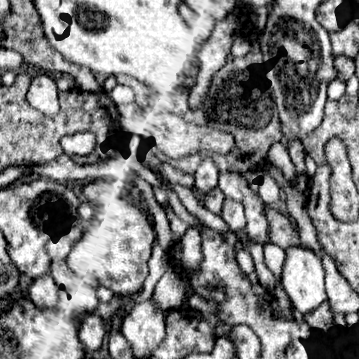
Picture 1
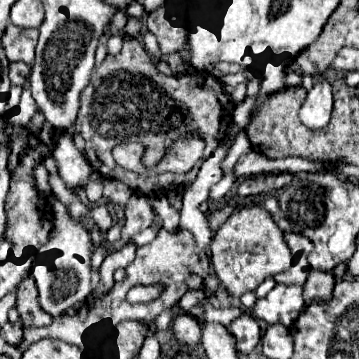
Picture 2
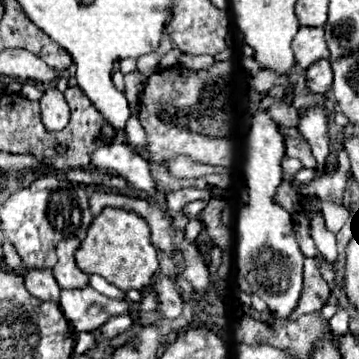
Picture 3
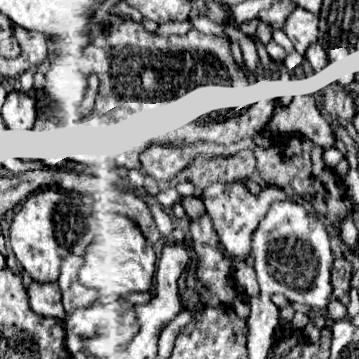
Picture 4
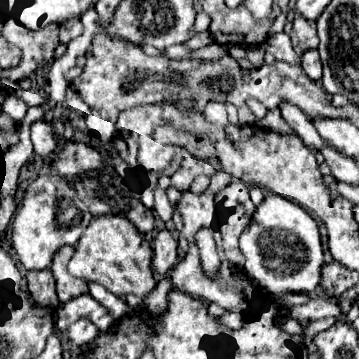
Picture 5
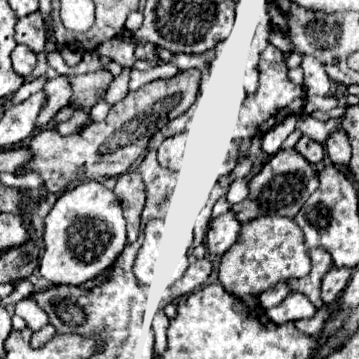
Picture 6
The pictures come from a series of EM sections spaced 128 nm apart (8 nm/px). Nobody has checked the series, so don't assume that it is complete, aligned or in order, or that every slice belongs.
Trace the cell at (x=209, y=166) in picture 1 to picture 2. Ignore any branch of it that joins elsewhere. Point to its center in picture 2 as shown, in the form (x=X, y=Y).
(x=169, y=217)

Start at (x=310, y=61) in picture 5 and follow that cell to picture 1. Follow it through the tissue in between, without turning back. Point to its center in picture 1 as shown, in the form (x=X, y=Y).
(x=346, y=67)

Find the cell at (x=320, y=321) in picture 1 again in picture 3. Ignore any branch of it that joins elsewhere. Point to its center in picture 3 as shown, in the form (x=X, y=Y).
(x=315, y=292)

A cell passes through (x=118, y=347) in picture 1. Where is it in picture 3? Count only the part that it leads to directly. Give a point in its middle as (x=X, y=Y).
(x=117, y=326)

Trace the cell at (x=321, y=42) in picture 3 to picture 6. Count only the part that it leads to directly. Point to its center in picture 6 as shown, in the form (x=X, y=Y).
(x=29, y=31)

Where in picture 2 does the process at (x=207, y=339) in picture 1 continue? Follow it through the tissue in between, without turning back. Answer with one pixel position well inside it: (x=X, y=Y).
(x=185, y=329)

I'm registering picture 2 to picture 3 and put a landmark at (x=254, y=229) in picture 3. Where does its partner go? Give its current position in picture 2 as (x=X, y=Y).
(x=86, y=229)

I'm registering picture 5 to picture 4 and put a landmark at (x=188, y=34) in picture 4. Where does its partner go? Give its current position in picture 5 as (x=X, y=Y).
(x=195, y=55)

